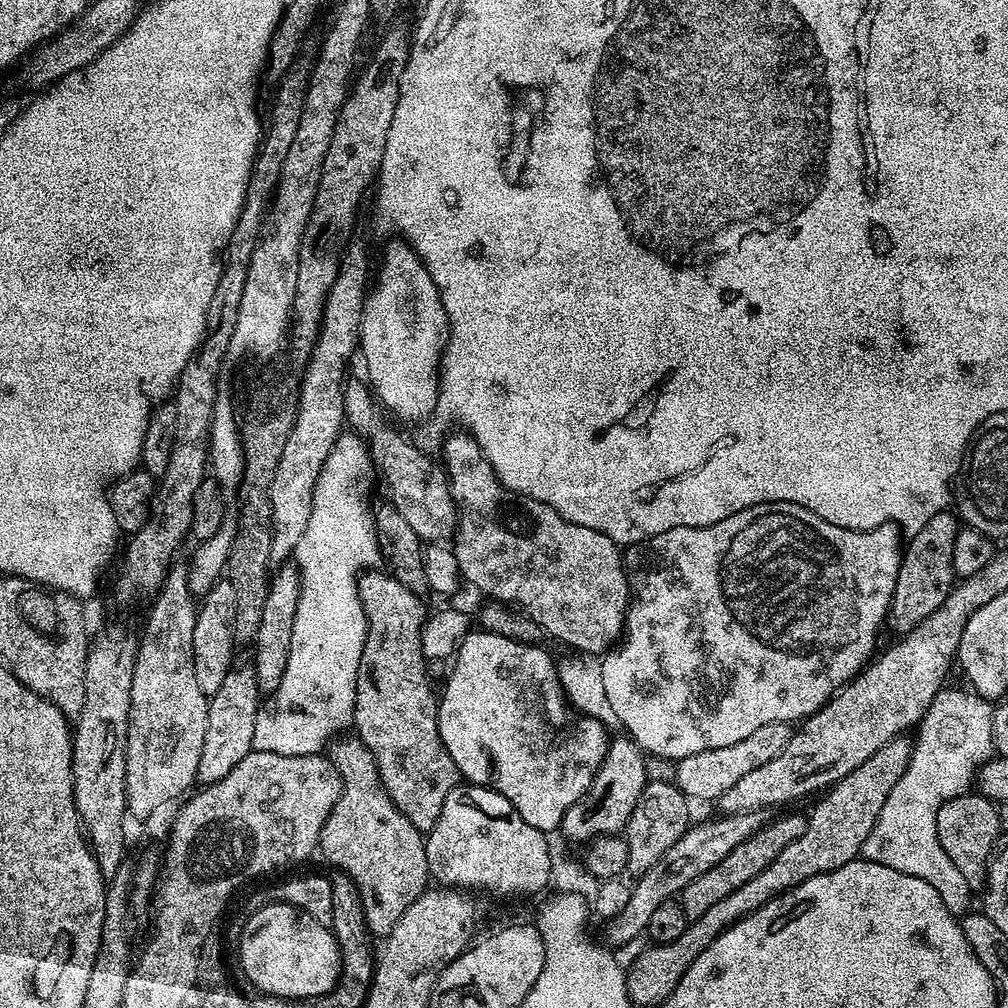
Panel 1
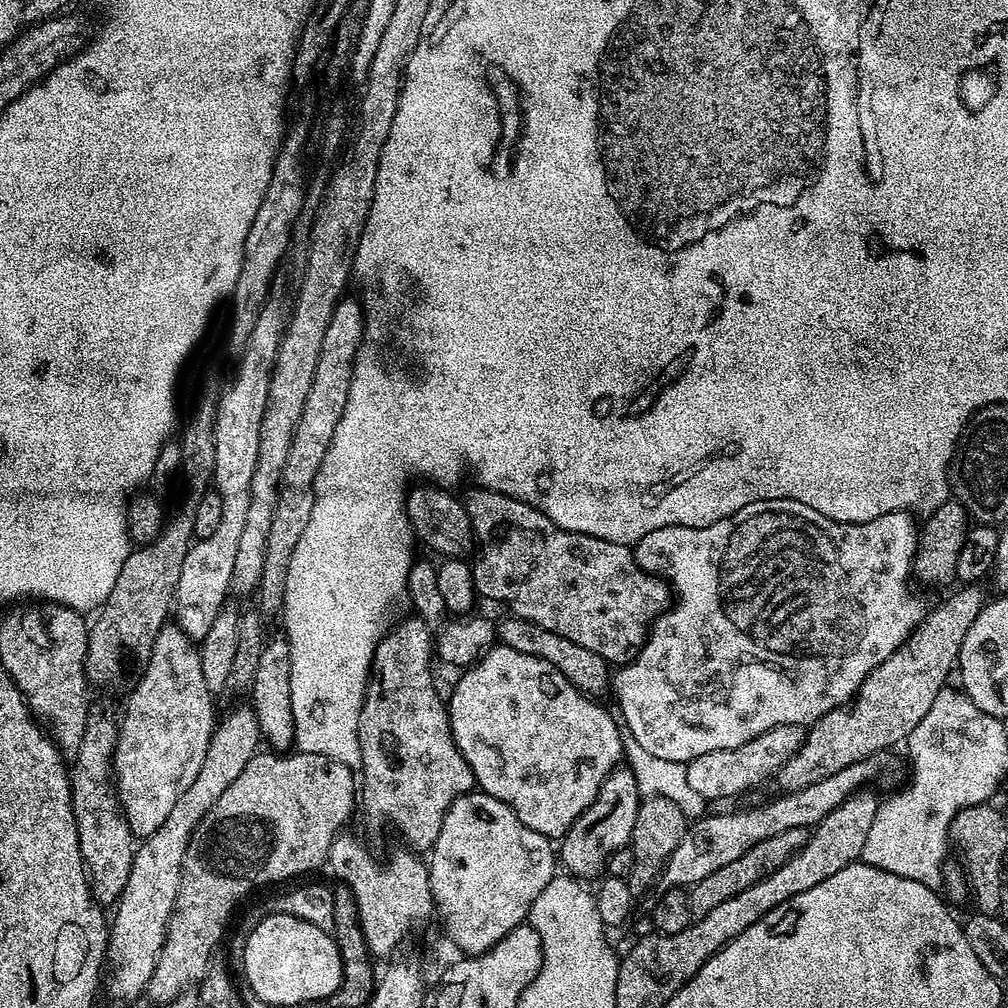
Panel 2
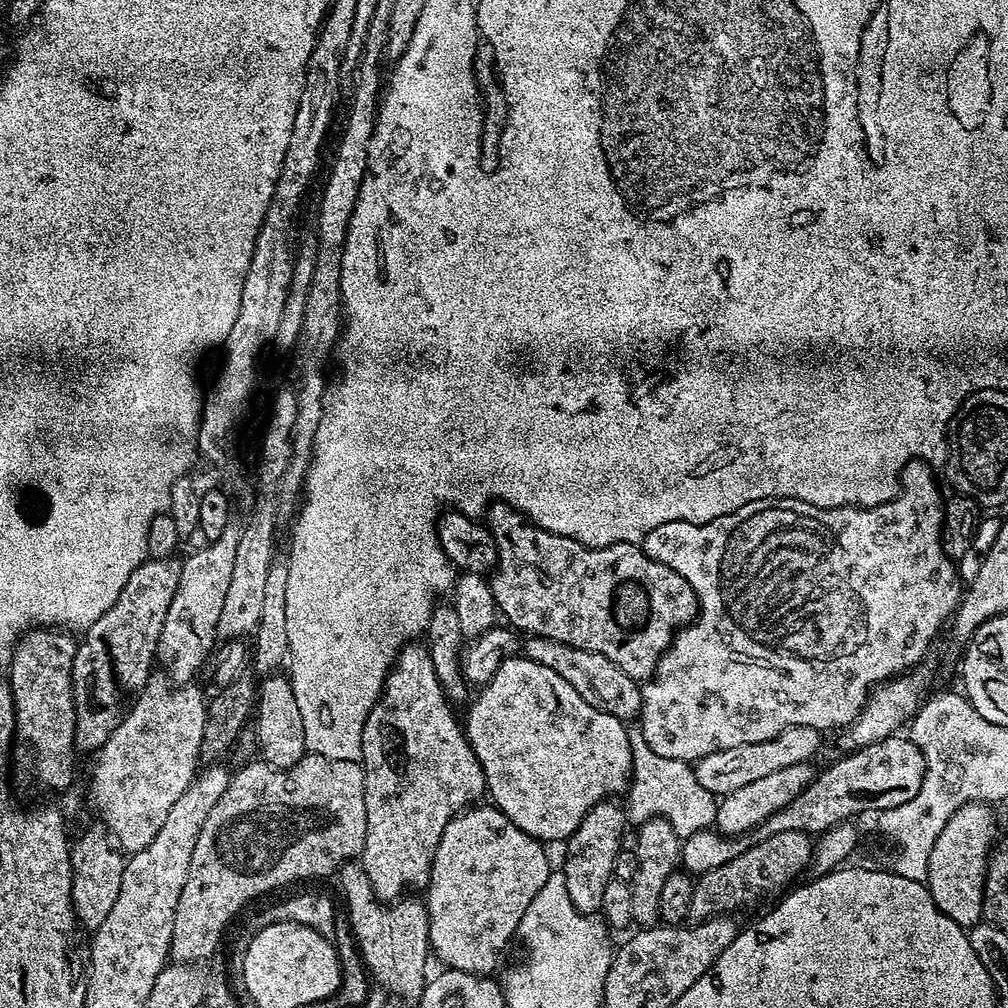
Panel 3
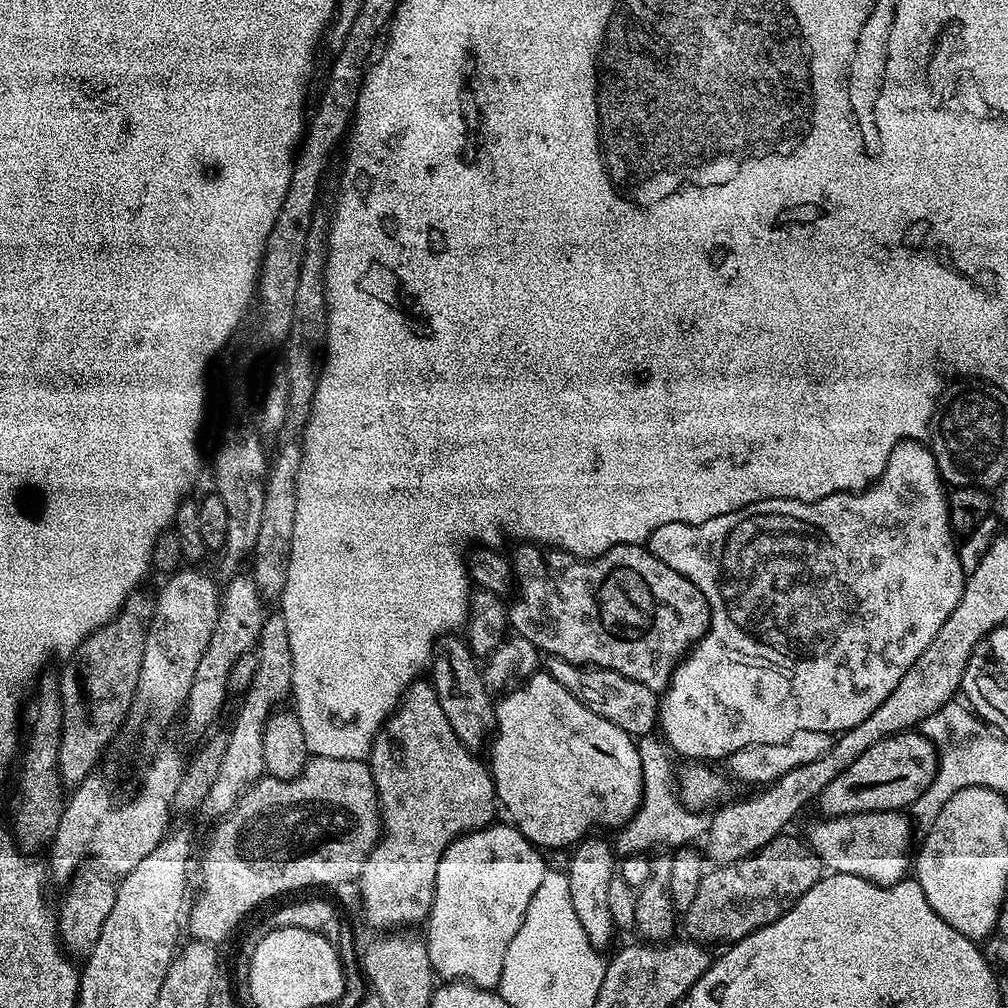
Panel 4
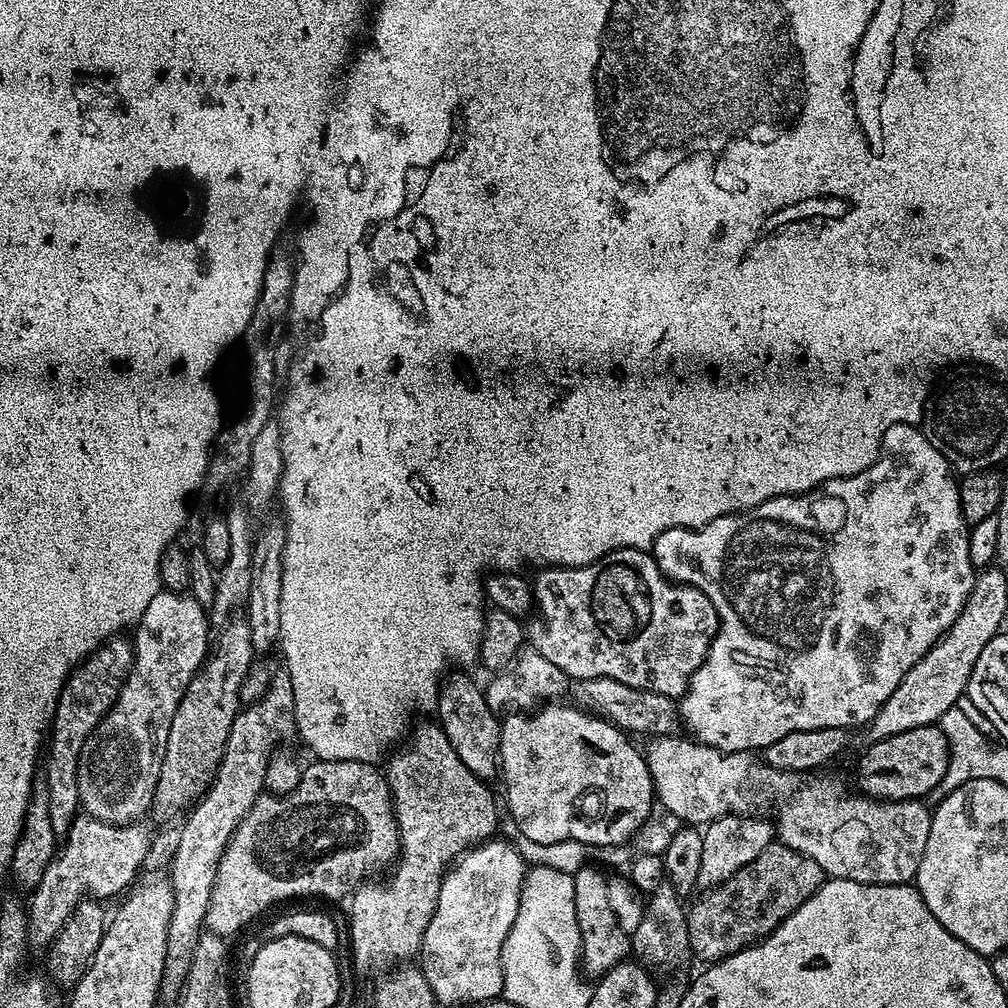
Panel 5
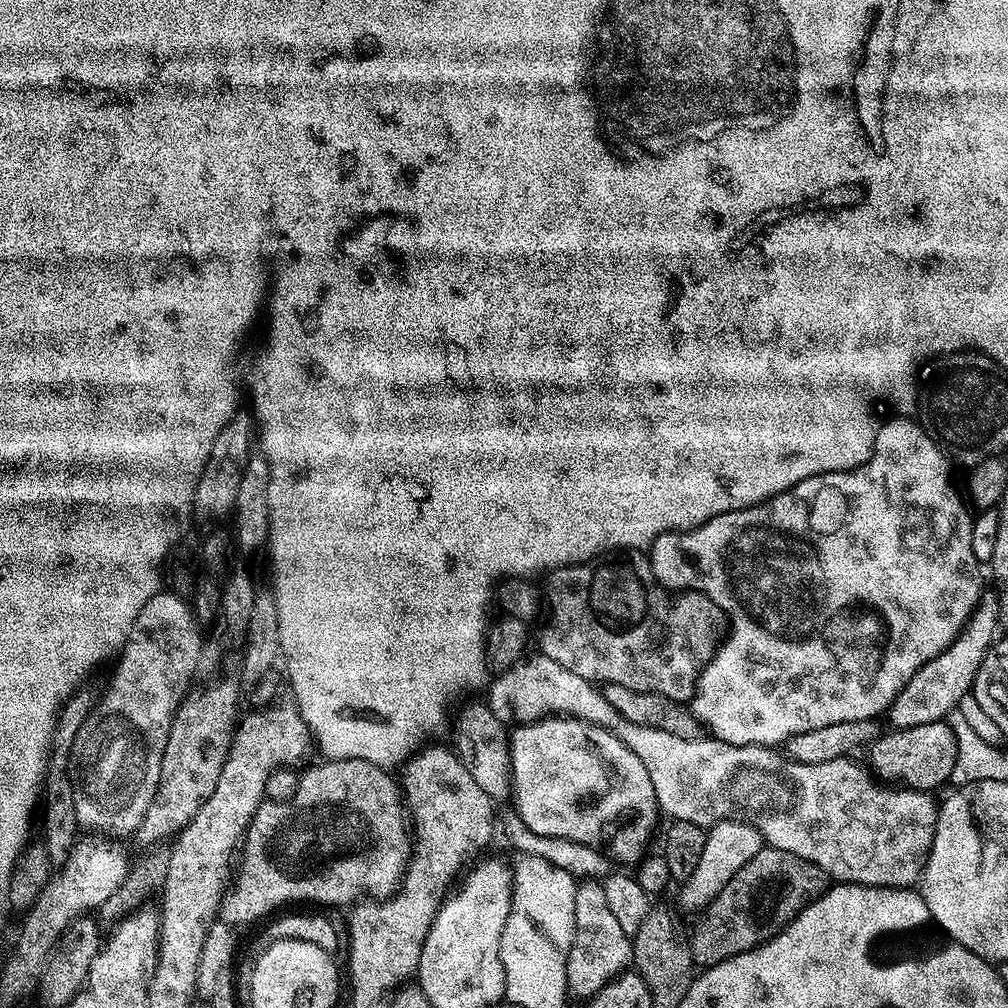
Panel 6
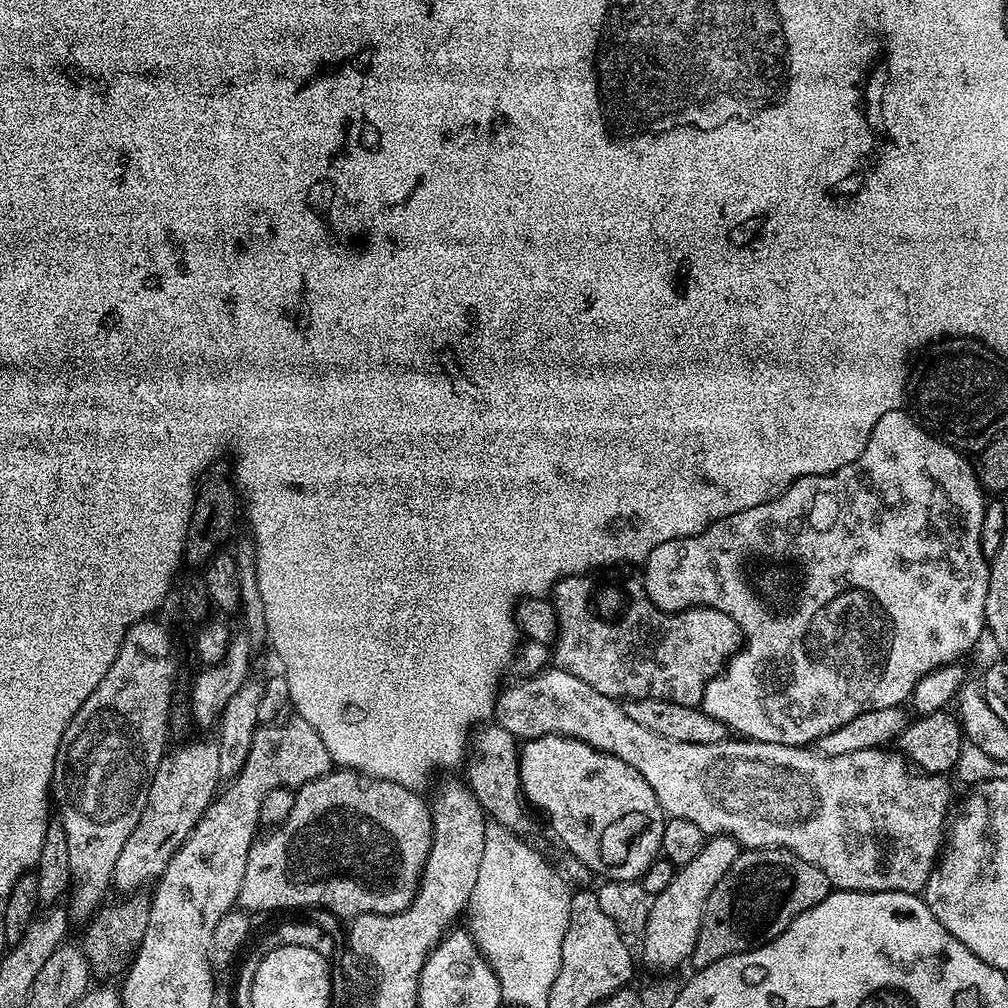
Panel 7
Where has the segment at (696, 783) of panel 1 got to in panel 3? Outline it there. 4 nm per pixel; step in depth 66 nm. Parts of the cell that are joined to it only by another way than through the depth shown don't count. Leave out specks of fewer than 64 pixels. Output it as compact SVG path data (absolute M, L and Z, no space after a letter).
M790 726L766 742L750 742L746 746L734 746L730 750L706 754L706 758L697 760L694 764L698 783L717 798L729 796L734 790L755 782L758 778L786 770L786 766L809 763L813 759L812 755L820 748L820 736L821 729L814 726Z

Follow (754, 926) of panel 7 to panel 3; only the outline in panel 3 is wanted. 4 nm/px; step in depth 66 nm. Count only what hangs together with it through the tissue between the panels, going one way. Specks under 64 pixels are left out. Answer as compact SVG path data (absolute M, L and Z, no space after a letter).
M786 830L782 834L774 834L762 842L745 847L733 860L703 873L695 881L691 919L703 922L715 916L736 914L739 908L748 908L759 900L768 900L776 895L779 897L799 881L796 879L804 871L809 871L813 855L813 837L798 830Z

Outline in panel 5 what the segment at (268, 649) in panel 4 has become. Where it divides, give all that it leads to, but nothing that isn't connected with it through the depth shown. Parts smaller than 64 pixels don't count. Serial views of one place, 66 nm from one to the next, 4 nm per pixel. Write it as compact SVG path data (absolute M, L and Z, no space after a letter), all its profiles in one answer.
M279 671L271 673L268 689L260 700L241 707L240 713L234 718L234 726L230 726L226 751L220 760L215 780L185 817L185 829L182 830L181 841L168 868L175 898L170 926L167 928L167 960L164 963L167 983L169 981L179 985L187 976L197 940L205 925L204 918L224 847L240 819L250 810L256 797L264 792L266 766L272 753L283 745L280 744L283 740L297 735L294 686L288 671Z

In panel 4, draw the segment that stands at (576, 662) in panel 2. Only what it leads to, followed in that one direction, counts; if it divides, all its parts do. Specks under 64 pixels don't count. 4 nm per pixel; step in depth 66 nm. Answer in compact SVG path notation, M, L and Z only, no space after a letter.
M557 656L551 657L547 662L549 664L546 664L546 671L555 680L562 682L562 686L570 690L570 694L574 694L578 702L582 702L582 706L606 718L606 722L614 722L614 726L618 726L618 730L622 730L627 736L639 738L657 731L660 702L657 693L642 686L642 682L634 682L634 678L626 678L609 668L571 664Z

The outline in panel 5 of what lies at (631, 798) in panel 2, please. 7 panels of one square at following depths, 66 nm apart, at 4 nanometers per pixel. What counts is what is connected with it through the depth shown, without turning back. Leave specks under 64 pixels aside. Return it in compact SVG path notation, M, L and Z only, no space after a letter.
M596 868L575 869L572 881L574 882L574 910L578 914L580 935L579 963L585 973L588 971L592 978L599 978L616 964L625 963L629 959L630 936L622 930L622 926L618 926L618 918L614 918L614 910L610 910L606 891L608 876L605 873L600 873Z

